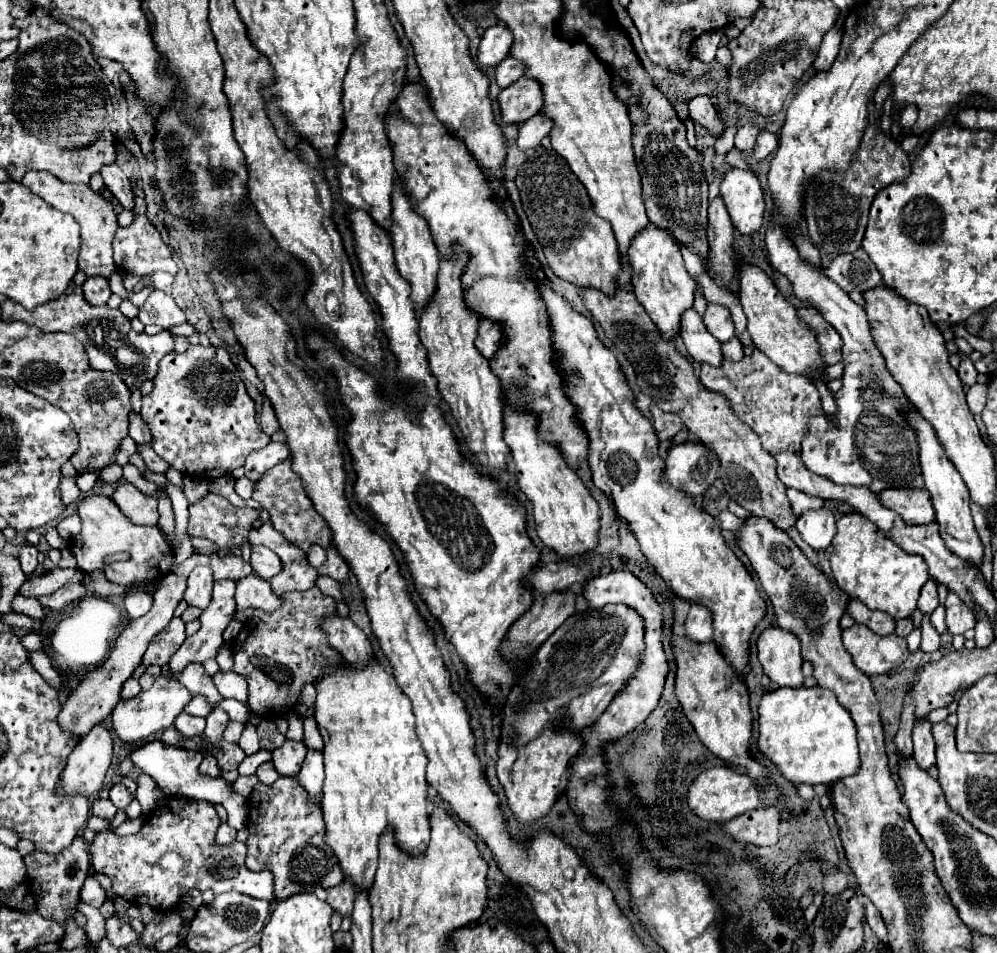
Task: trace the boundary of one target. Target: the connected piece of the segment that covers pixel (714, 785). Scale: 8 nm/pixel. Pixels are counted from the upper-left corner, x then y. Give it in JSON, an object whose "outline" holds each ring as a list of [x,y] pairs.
{"outline":[[[714,767],[714,769],[702,771],[688,787],[688,807],[690,811],[694,811],[694,815],[698,815],[704,821],[726,823],[750,809],[758,809],[760,799],[748,775],[740,775],[730,767]]]}

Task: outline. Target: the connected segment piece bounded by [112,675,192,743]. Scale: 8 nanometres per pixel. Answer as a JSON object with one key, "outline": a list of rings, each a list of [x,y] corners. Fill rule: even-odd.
{"outline":[[[160,675],[148,691],[140,691],[140,695],[136,695],[136,697],[132,697],[128,701],[120,701],[114,707],[114,711],[112,711],[112,729],[126,743],[144,741],[148,735],[152,735],[156,731],[174,727],[176,717],[190,703],[190,699],[192,699],[192,695],[188,691],[184,691],[184,687],[180,687],[176,677]]]}

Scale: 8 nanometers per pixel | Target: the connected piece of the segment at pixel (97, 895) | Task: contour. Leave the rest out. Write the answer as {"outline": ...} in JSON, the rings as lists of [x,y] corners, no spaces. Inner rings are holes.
{"outline":[[[88,877],[84,881],[84,887],[80,889],[80,899],[92,907],[100,907],[106,899],[106,891],[102,889],[102,885],[98,881],[94,881],[92,877]]]}

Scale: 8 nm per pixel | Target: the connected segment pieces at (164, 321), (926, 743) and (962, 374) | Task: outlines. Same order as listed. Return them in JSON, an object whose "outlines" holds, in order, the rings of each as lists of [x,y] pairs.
{"outlines":[[[[154,291],[148,301],[138,309],[138,319],[144,325],[160,325],[162,329],[170,329],[174,325],[186,323],[184,311],[176,305],[174,297],[164,291]]],[[[918,719],[916,727],[912,731],[914,741],[914,759],[922,769],[928,769],[934,765],[934,737],[932,737],[932,723],[928,719]]],[[[964,357],[962,363],[960,363],[960,367],[958,367],[958,377],[960,377],[960,381],[962,381],[964,385],[972,387],[972,385],[976,383],[976,375],[978,375],[978,371],[974,369],[972,361],[970,361],[968,357]]]]}

